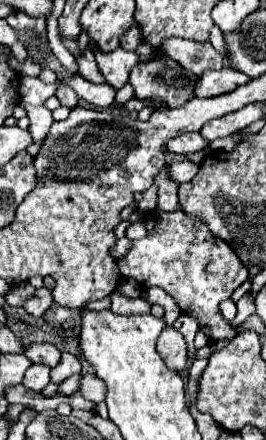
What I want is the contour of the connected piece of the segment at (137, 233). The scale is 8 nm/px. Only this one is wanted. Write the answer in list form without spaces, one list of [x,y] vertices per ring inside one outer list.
[[[136,222],[131,224],[126,230],[126,237],[131,240],[139,240],[147,235],[144,222]]]

